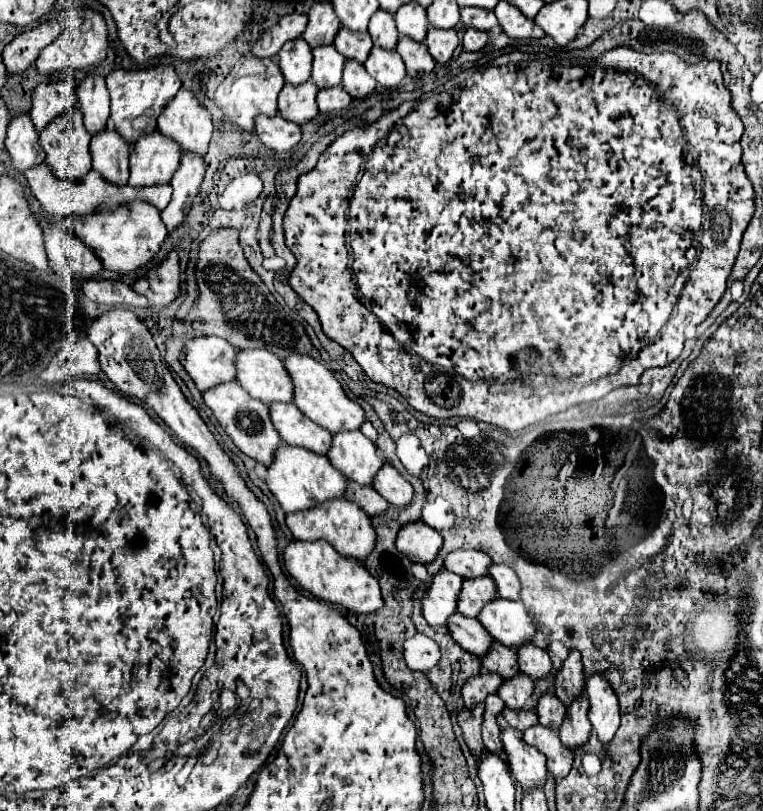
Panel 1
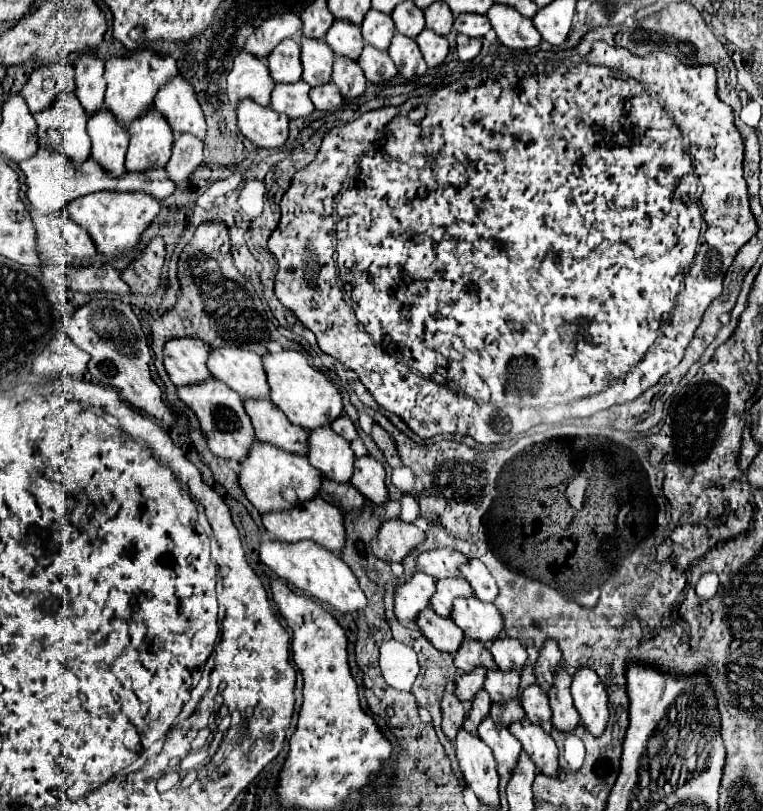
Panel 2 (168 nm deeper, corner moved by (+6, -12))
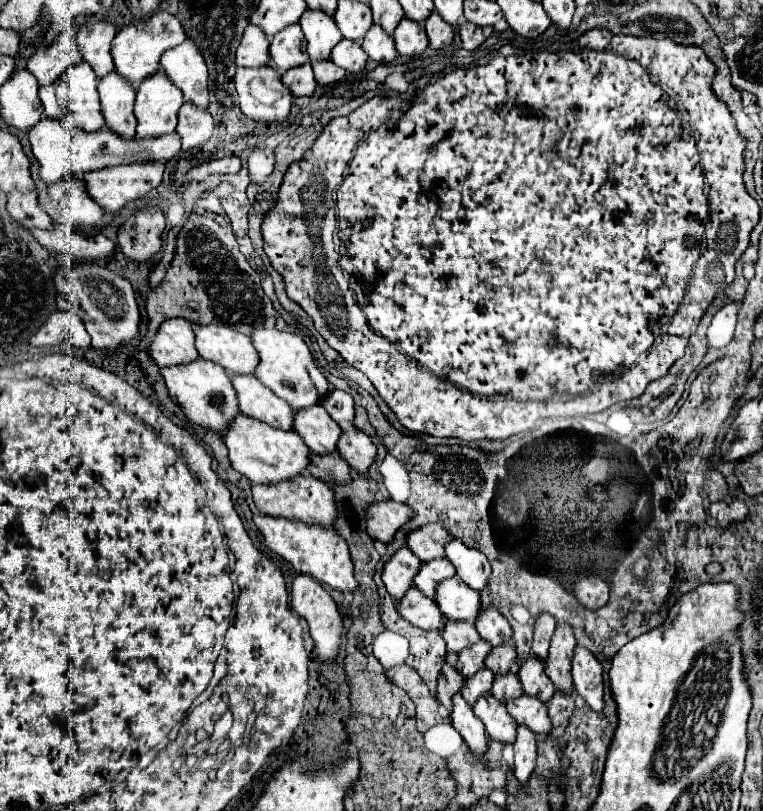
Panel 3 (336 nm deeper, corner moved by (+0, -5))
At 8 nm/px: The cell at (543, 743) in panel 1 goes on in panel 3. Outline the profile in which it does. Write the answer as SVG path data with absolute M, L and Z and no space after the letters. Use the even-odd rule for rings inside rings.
M521 696L517 700L509 700L507 706L509 716L517 722L527 726L537 738L545 738L551 732L551 720L547 714L547 706L539 700L533 700L531 696Z

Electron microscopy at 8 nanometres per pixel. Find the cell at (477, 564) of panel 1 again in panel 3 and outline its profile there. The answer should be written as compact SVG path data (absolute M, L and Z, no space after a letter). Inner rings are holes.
M427 524L407 536L407 546L423 562L431 562L445 558L445 546L451 540L455 540L455 536L451 536L447 530L437 524Z

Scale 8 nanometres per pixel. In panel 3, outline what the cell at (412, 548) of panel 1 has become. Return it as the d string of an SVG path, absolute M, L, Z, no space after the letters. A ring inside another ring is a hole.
M395 500L377 502L367 510L367 532L373 540L389 544L411 518L413 512L407 504L399 504Z

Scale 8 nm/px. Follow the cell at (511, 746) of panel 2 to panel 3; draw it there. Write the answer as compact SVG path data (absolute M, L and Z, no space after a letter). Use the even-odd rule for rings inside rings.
M483 696L475 706L473 706L475 716L485 724L485 732L491 740L501 742L501 744L513 744L515 742L515 732L517 724L515 720L507 714L505 706L493 696Z

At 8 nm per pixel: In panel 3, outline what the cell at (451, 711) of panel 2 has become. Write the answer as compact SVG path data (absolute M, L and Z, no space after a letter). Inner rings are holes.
M445 664L445 672L441 672L441 680L437 686L437 700L447 708L447 712L453 710L453 696L457 692L461 692L461 688L465 686L465 678L449 664Z

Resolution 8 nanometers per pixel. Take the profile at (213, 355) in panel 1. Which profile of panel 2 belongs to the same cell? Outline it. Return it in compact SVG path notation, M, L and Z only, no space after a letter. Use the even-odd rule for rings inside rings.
M175 337L165 343L163 365L173 385L201 383L211 377L207 371L209 347L195 337Z

